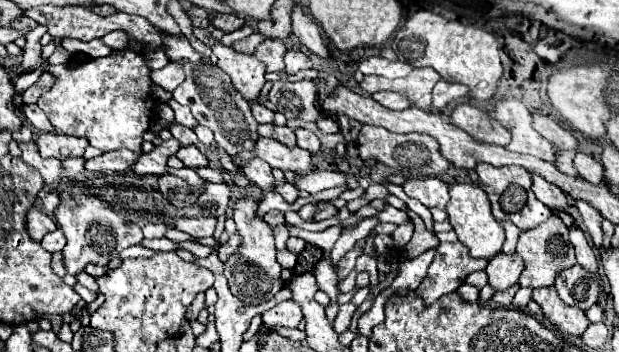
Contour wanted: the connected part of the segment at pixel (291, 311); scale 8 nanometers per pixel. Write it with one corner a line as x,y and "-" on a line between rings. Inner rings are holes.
288,300
288,302
280,302
276,304
272,310
264,312
262,314
262,324
266,328
278,328
278,326
284,326
284,328
296,328
302,320
302,310
298,308
298,304
294,300

